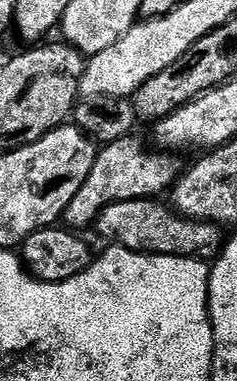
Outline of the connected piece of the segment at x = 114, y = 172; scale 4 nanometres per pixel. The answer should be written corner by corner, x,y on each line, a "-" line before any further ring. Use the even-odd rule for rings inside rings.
127,137
115,143
105,144
99,150
96,161
92,165
92,173
80,185
80,193
68,201
68,209
64,216
64,223
75,233
85,232
85,227
93,228
98,222
100,213
108,209
108,205
120,201
133,199
149,199
161,196
161,191
173,188
180,168
173,154
163,153
161,150
149,151
140,140

